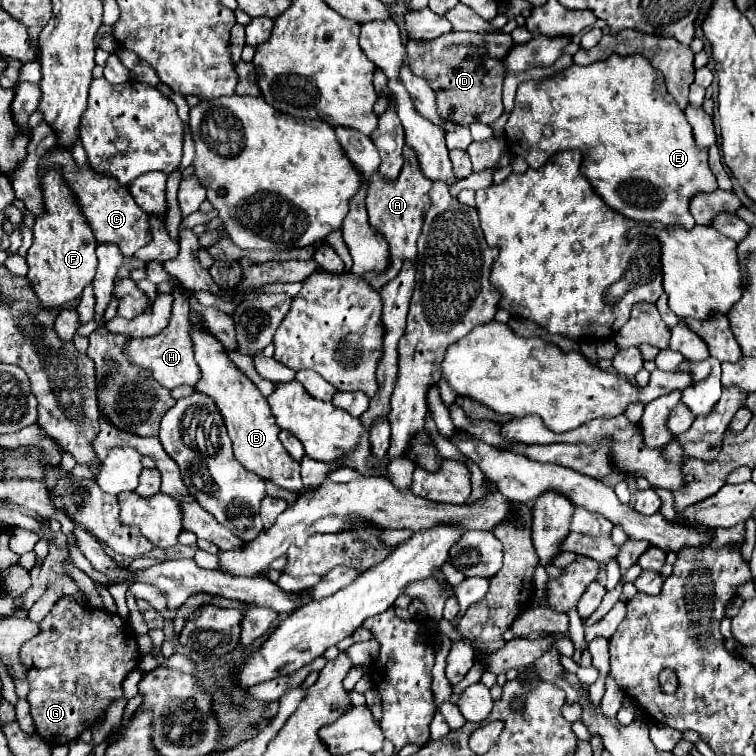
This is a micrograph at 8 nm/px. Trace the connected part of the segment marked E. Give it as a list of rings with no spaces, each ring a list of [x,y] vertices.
[[[641,54],[609,56],[605,62],[593,66],[573,64],[565,72],[543,82],[523,82],[517,88],[515,108],[505,124],[505,138],[513,156],[521,156],[531,168],[541,168],[553,154],[569,150],[583,152],[583,174],[589,178],[593,190],[617,212],[635,222],[661,222],[665,226],[681,226],[691,230],[695,226],[689,214],[689,200],[703,192],[715,192],[717,180],[707,164],[707,150],[695,144],[691,126],[665,90],[663,74],[655,70]]]

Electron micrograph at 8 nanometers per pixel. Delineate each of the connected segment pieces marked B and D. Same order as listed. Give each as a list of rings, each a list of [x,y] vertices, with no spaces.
[[[191,326],[191,338],[195,344],[195,358],[197,364],[201,366],[203,378],[197,384],[197,392],[203,392],[211,396],[221,410],[225,418],[225,426],[229,430],[229,436],[233,440],[233,450],[235,458],[249,470],[261,476],[263,480],[273,482],[279,488],[285,488],[289,492],[303,494],[305,486],[299,474],[299,464],[289,456],[289,452],[283,448],[279,440],[281,428],[277,426],[267,398],[259,392],[259,388],[241,372],[233,366],[229,356],[225,354],[225,348],[215,340],[209,338],[209,334],[201,334],[195,326]]]
[[[451,32],[437,40],[409,40],[407,44],[409,68],[415,76],[425,78],[437,98],[437,112],[443,120],[469,126],[473,122],[493,124],[503,114],[501,88],[505,80],[505,66],[491,58],[485,38],[475,32]]]

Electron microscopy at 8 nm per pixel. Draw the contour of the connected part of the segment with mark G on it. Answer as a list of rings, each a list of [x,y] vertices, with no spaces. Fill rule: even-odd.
[[[71,596],[59,598],[39,628],[41,632],[21,648],[21,660],[29,666],[31,716],[37,734],[49,746],[71,744],[123,696],[121,684],[141,660],[137,634],[119,614],[85,610]]]

